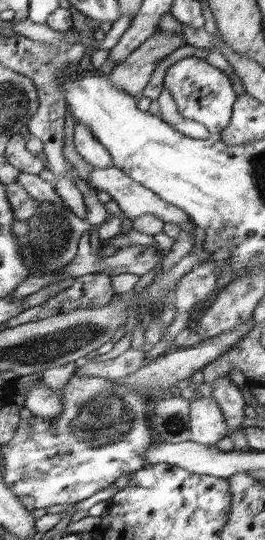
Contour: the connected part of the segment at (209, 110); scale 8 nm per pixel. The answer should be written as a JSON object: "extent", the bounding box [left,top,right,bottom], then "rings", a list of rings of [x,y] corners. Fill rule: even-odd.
{"extent":[164,57,238,137],"rings":[[[186,57],[166,70],[164,86],[173,96],[181,116],[203,124],[203,126],[207,127],[211,136],[219,137],[230,124],[233,116],[233,102],[238,97],[237,92],[233,90],[231,80],[219,68],[207,64],[205,60]]]}

